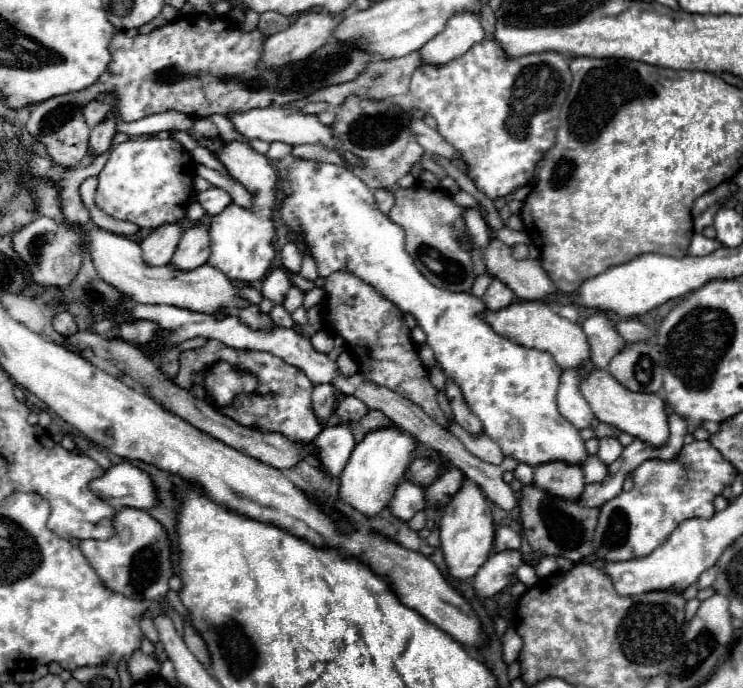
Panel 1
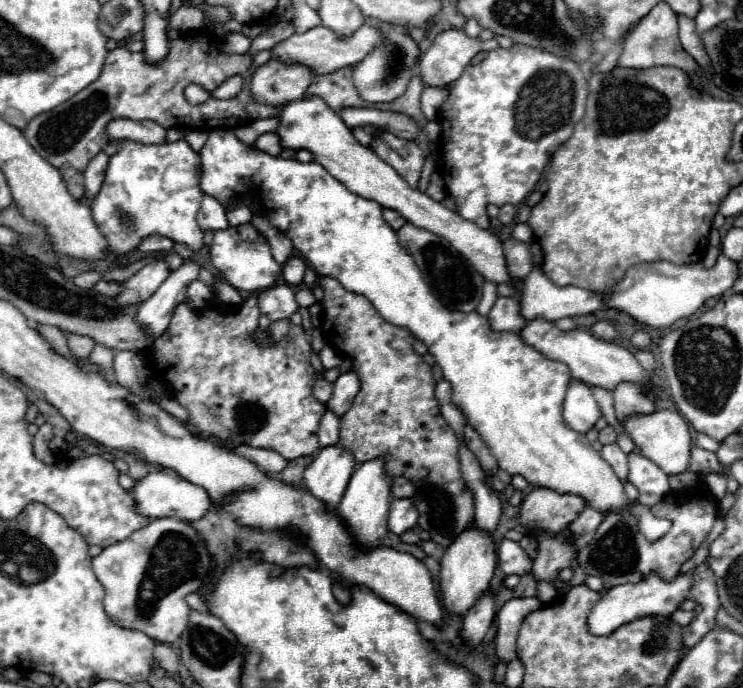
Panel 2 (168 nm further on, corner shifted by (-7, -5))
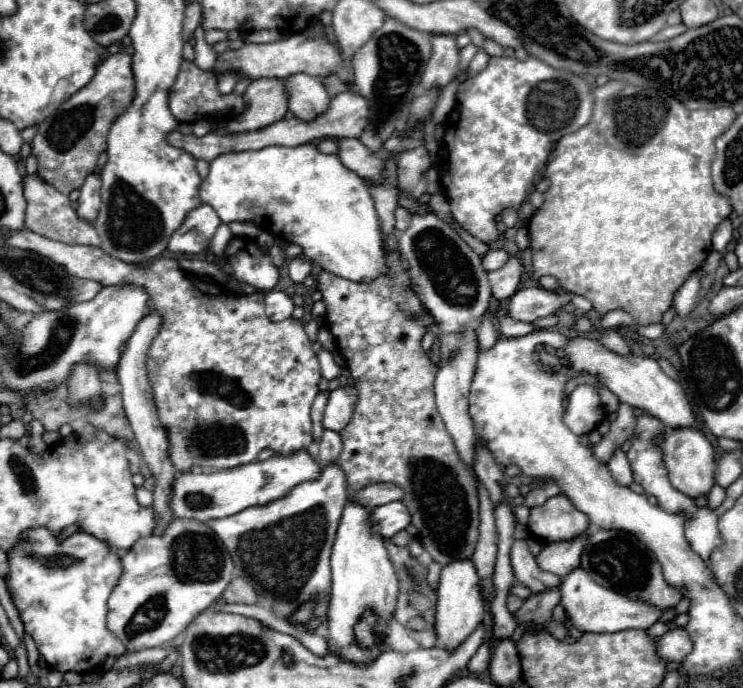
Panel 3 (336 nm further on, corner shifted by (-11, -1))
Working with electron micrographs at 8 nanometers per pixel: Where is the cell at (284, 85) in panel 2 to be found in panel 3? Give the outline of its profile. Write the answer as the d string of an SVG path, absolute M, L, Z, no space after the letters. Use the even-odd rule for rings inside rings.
M259 78L249 84L243 94L245 98L245 112L233 118L227 128L219 128L215 132L249 132L269 126L281 120L287 112L287 88L285 80L279 78ZM251 106L251 110L249 110ZM229 130L229 131L228 131Z

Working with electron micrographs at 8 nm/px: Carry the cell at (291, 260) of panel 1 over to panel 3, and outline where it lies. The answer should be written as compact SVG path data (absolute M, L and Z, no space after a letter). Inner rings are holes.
M293 258L289 262L289 276L293 282L303 282L313 270L313 264L307 258Z

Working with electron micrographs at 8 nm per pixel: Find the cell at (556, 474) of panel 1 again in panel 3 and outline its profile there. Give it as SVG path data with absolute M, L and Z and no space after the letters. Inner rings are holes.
M557 494L545 504L531 508L527 528L541 540L559 542L583 534L589 528L589 520L571 504L567 496Z

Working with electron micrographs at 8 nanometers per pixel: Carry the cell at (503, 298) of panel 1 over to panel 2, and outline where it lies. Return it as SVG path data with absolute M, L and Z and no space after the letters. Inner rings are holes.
M499 296L489 312L489 324L495 332L519 332L527 322L519 316L519 302L515 298Z

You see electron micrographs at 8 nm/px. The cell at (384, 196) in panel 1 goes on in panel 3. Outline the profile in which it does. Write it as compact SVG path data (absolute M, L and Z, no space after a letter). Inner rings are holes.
M397 208L395 210L395 228L405 230L409 224L411 224L411 212L405 208Z

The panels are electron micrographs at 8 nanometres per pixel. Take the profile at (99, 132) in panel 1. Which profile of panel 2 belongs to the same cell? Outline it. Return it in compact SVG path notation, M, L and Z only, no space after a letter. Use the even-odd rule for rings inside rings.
M103 152L97 154L97 156L89 162L89 166L87 166L87 170L85 170L85 198L93 200L93 198L97 196L97 192L99 192L99 188L101 188L101 184L103 184L103 176L105 176L107 162L109 162L109 156L103 154Z

